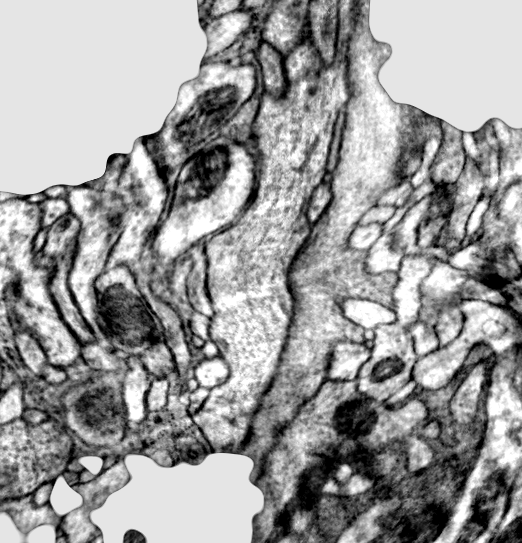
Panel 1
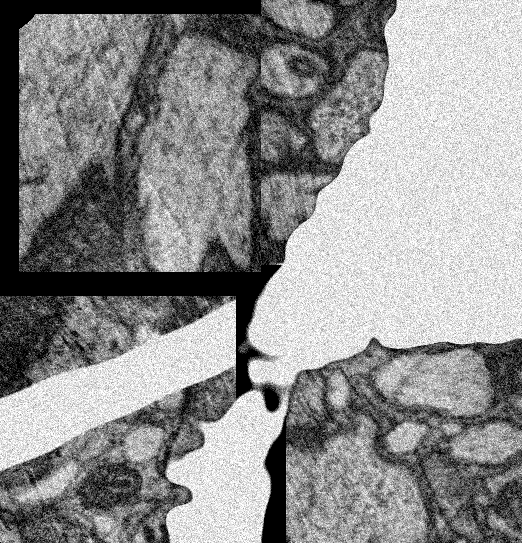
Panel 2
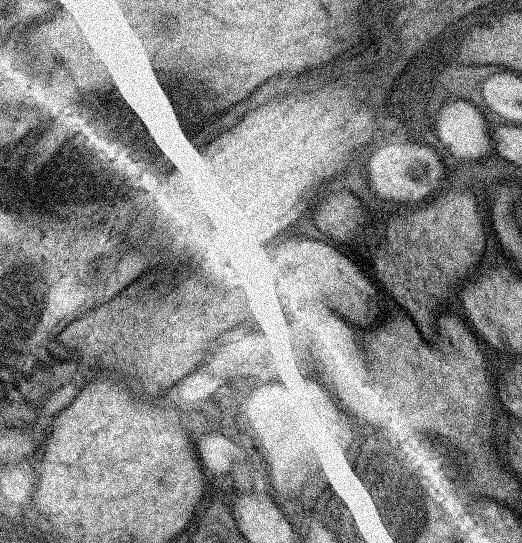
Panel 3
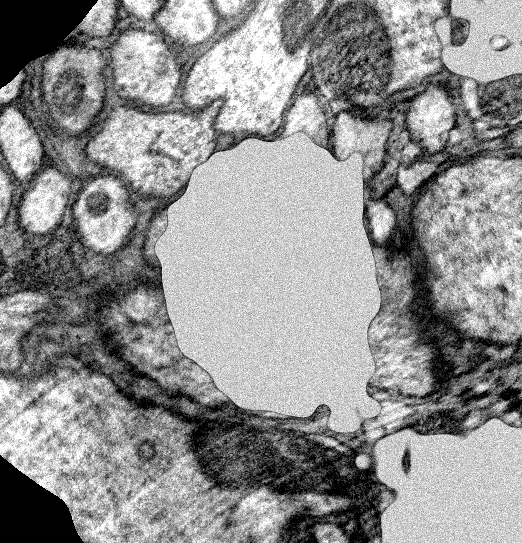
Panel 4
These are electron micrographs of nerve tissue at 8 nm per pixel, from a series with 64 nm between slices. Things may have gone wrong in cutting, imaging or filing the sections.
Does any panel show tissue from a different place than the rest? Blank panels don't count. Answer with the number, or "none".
1

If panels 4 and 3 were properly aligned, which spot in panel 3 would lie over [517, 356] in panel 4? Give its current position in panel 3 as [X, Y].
[36, 424]

